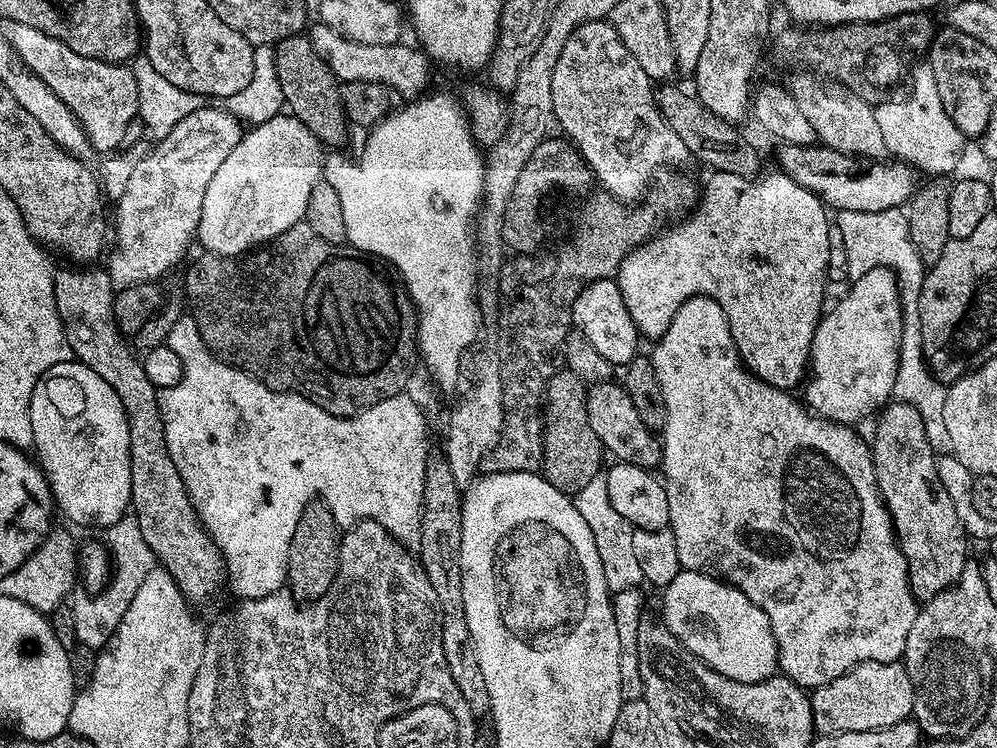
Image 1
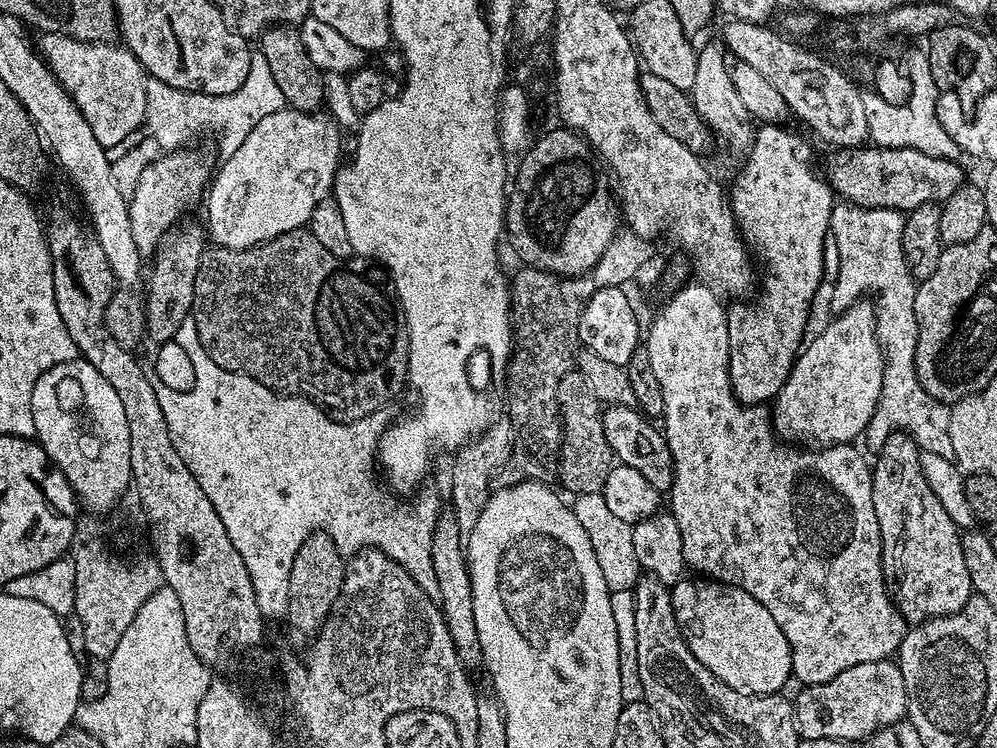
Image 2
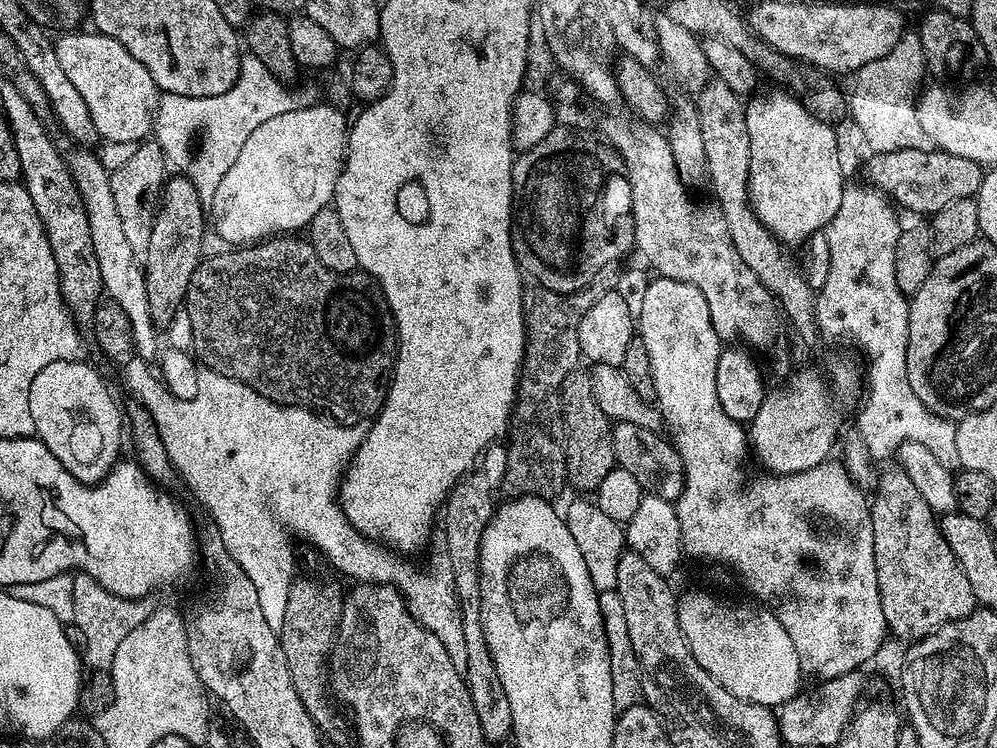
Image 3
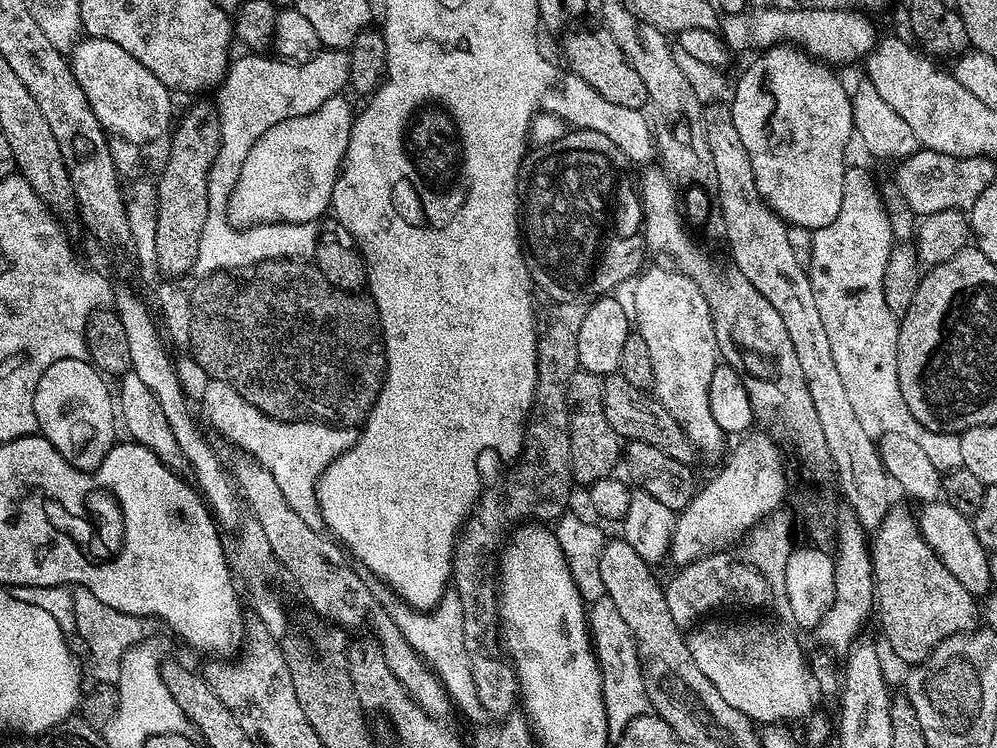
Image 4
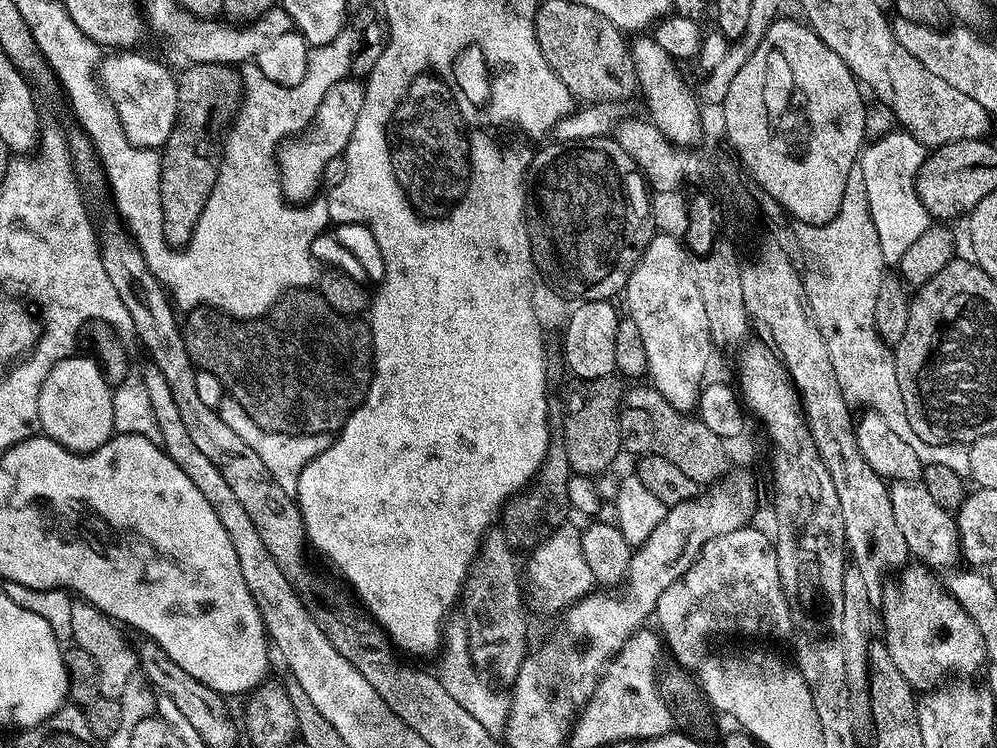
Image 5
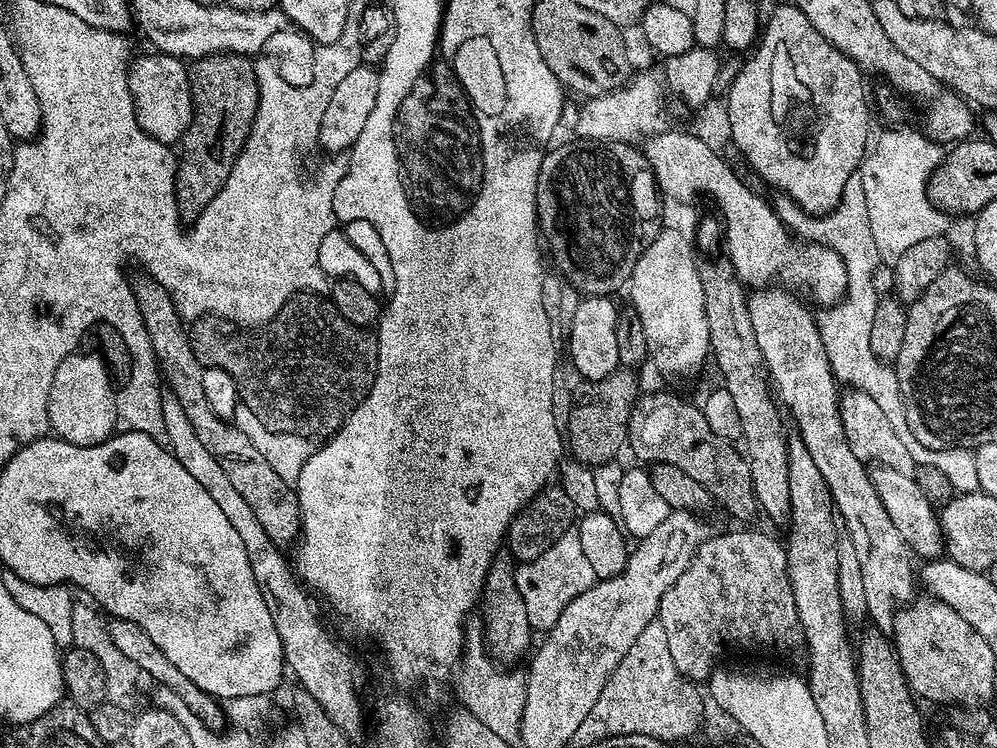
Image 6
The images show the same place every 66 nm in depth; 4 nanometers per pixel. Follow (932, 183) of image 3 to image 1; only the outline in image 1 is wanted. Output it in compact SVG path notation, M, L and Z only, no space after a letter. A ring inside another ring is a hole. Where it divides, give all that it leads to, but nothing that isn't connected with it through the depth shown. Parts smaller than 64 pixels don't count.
M784 144L781 149L779 171L794 178L798 186L813 192L824 205L837 213L846 210L877 212L891 208L903 209L918 189L917 169L903 160L871 160L813 144Z

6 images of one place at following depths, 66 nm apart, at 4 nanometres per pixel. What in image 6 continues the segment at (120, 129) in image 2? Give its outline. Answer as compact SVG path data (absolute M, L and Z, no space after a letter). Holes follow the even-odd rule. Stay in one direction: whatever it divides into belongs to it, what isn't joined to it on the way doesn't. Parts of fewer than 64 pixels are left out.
M140 56L134 60L131 61L131 71L127 73L126 79L128 91L132 95L132 111L136 113L136 125L159 144L175 145L191 119L187 71L183 67L156 69L156 60L152 56Z

